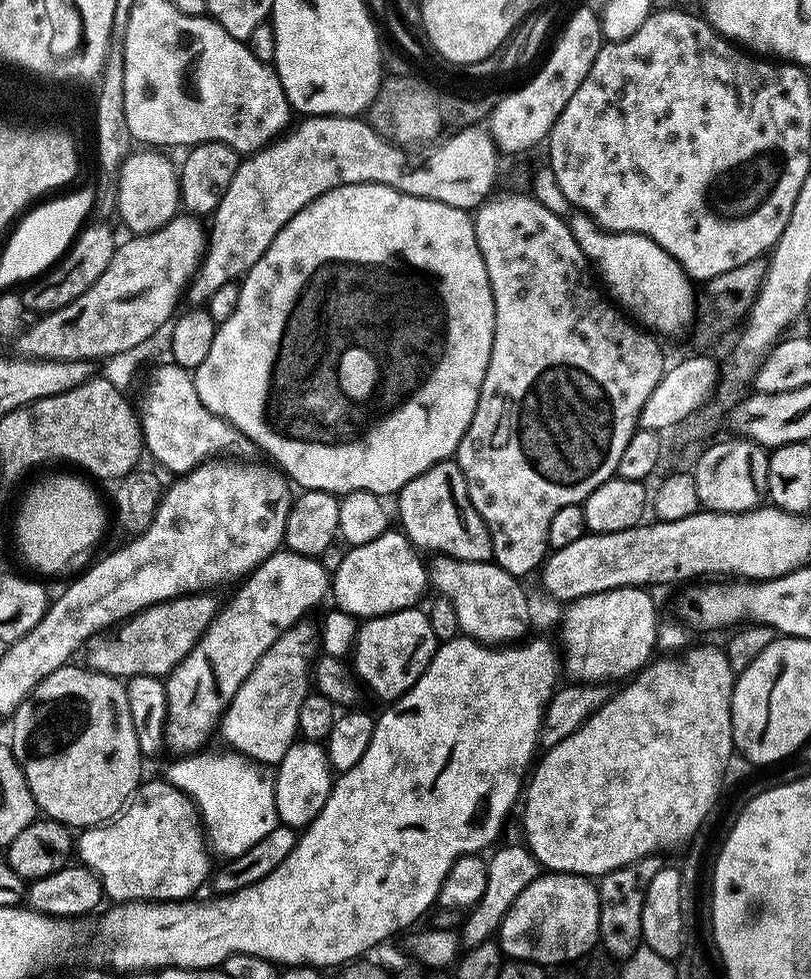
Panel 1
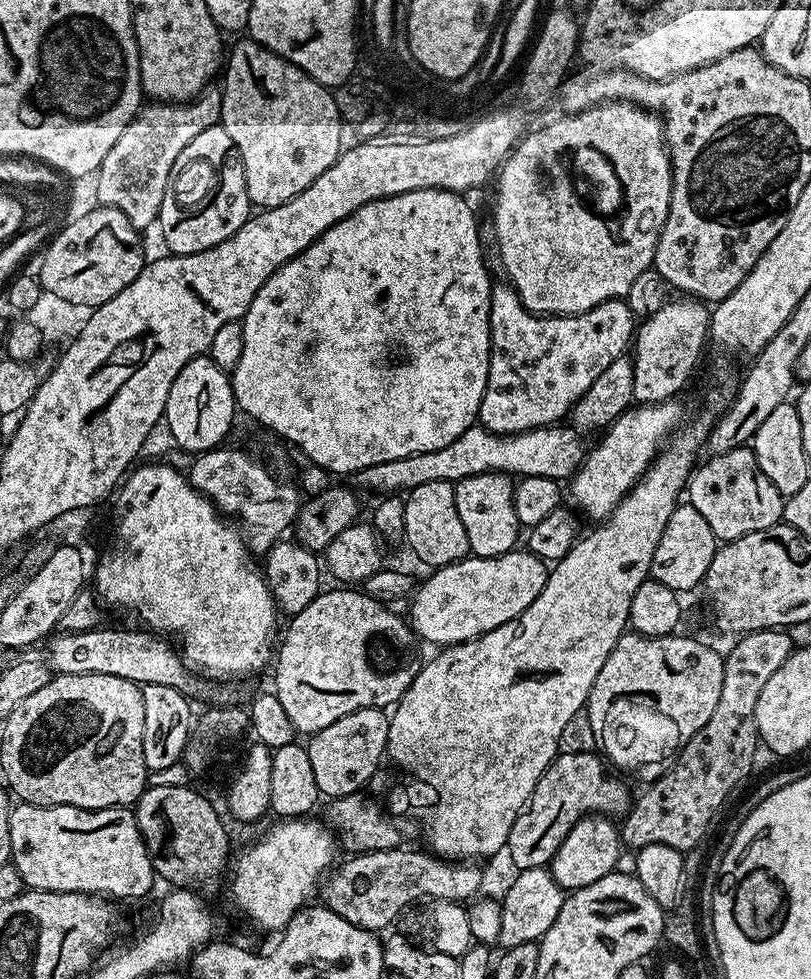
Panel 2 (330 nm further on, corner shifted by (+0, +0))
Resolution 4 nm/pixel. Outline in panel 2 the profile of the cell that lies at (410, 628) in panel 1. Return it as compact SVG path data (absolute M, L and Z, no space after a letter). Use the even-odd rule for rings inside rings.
M336 587L340 588L333 592L321 591L301 613L291 617L292 625L285 636L283 633L282 643L274 660L276 699L300 734L315 734L326 730L326 726L338 722L338 718L346 714L354 714L354 710L391 709L406 694L422 667L421 645L416 633L412 631L411 623L405 617L403 620L398 613L387 608L387 603L365 595L355 587Z

